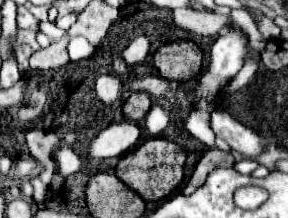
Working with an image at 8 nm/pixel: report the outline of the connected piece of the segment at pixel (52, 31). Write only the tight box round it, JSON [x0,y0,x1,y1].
[41,22,66,40]

